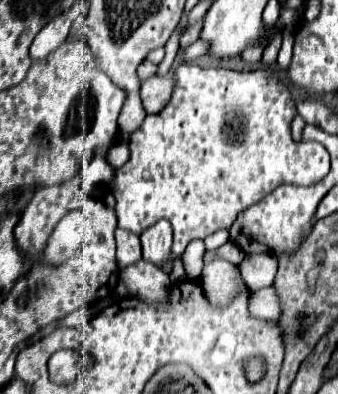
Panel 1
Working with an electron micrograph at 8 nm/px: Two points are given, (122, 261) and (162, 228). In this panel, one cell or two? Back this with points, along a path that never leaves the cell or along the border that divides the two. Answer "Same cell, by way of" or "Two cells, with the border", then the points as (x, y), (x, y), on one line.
Two cells, with the border (138, 233), (139, 239), (141, 239), (142, 258)

